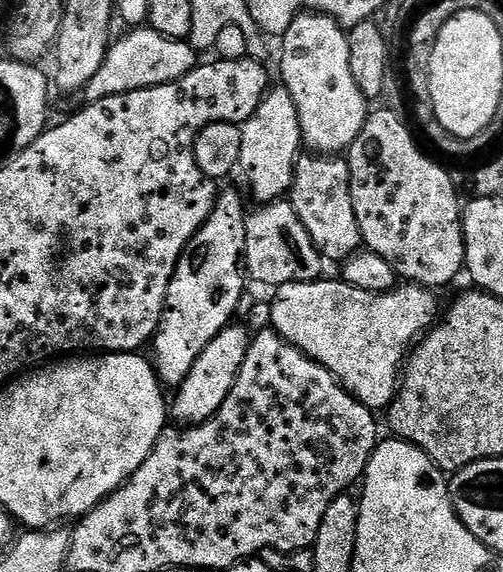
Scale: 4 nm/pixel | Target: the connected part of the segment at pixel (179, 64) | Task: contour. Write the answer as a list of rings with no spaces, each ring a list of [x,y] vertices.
[[[135,27],[123,38],[116,40],[107,51],[105,63],[101,63],[101,71],[93,75],[85,90],[88,102],[100,101],[113,95],[121,95],[138,89],[161,87],[182,79],[197,64],[197,51],[190,40],[174,41],[149,27]]]

